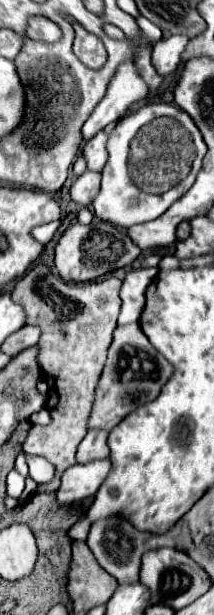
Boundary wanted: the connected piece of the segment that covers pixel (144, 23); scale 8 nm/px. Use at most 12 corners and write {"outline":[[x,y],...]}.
{"outline":[[138,16],[136,22],[144,40],[160,40],[162,32],[156,24]]}

